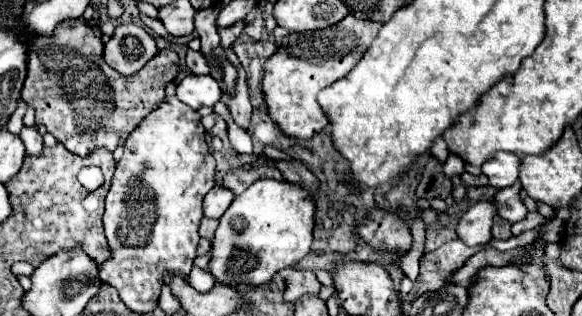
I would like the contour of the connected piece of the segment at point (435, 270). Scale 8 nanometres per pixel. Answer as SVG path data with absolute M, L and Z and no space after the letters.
M451 240L437 250L425 252L421 256L421 274L417 278L417 296L451 284L453 274L467 262L467 258L483 248L487 246L469 248L461 240Z

